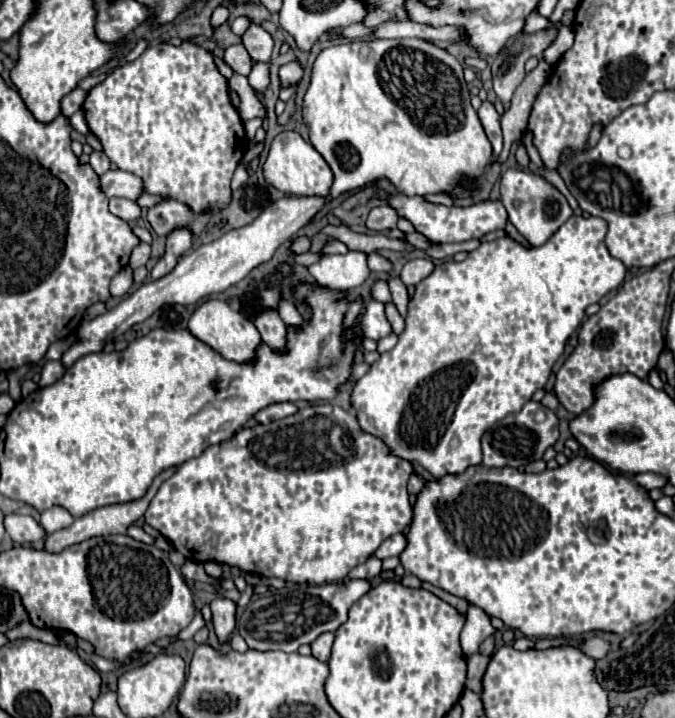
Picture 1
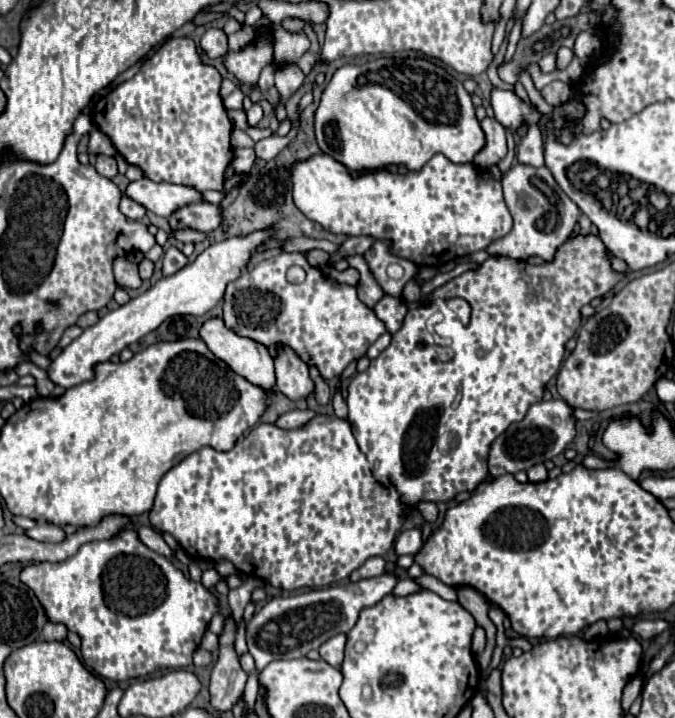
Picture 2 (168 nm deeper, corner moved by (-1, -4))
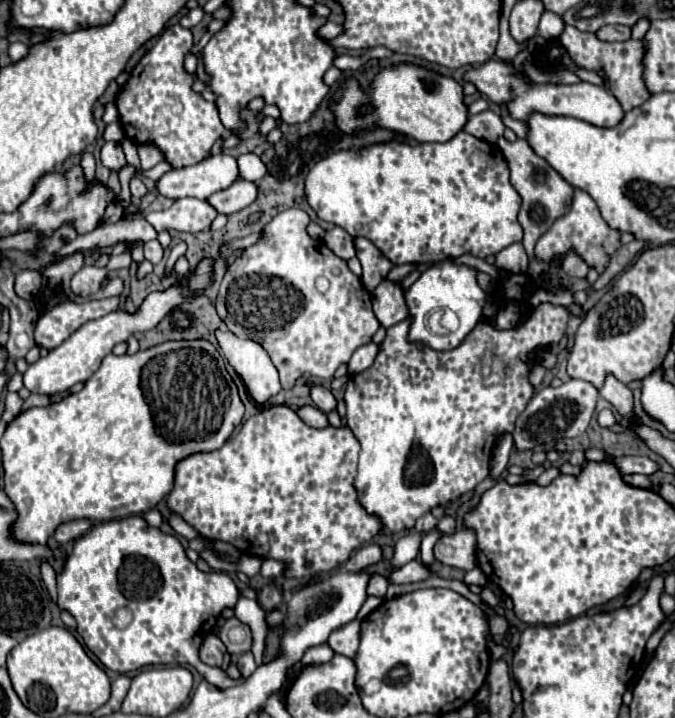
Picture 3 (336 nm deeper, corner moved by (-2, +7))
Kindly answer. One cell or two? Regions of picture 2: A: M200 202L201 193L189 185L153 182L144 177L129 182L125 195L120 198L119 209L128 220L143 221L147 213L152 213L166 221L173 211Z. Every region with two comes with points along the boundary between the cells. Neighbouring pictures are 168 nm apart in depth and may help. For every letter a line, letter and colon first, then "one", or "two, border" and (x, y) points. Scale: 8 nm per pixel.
A: two, border (124, 196), (126, 195), (140, 203), (148, 212)

